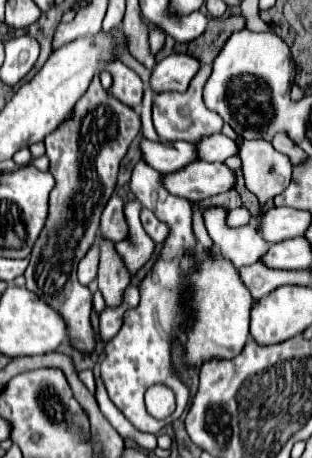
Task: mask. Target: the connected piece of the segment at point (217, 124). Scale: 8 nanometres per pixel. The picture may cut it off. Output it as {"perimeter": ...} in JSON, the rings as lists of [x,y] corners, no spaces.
{"perimeter":[[[201,64],[197,76],[193,76],[189,88],[185,92],[163,92],[157,94],[153,100],[153,124],[155,130],[159,134],[161,140],[189,140],[189,142],[197,142],[203,136],[221,132],[223,120],[221,116],[217,116],[213,110],[209,110],[203,102],[203,84],[207,82],[211,74],[211,66],[209,64]]]}

